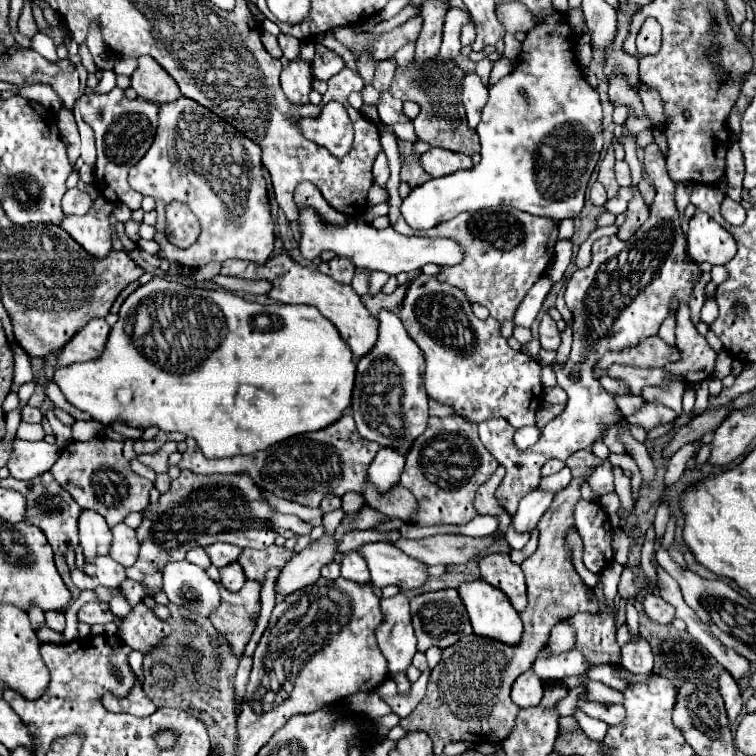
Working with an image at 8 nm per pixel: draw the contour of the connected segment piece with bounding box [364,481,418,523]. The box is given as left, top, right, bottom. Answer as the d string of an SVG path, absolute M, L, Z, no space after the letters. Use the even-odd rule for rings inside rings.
M368 481L366 485L366 491L364 491L364 501L378 509L380 513L392 517L392 519L400 519L404 523L412 523L414 521L414 515L418 511L418 503L416 503L416 497L412 493L408 493L408 489L404 489L402 485L394 487L392 493L384 495L380 499L380 495L374 491L372 483Z

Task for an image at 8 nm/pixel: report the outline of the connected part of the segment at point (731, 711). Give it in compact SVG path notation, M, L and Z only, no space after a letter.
M728 671L720 673L718 679L718 691L726 703L726 711L728 711L728 719L736 721L736 717L740 715L742 709L742 695L740 695L740 687L738 683L732 679L732 675L728 675Z

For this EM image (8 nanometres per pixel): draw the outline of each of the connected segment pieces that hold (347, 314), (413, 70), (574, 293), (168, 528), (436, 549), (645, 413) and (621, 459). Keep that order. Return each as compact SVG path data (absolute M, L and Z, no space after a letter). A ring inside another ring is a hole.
M278 255L260 267L250 263L250 261L232 261L230 259L230 261L222 263L222 275L240 277L240 279L268 279L274 283L274 289L270 293L270 297L274 301L290 303L290 305L312 305L312 307L316 307L326 319L330 319L338 327L342 339L350 345L356 359L364 357L376 345L378 317L374 317L364 307L360 295L352 289L352 285L336 283L334 279L328 279L328 275L324 275L316 269L308 269L308 267L298 265L288 255Z
M436 57L424 67L420 67L420 63L416 61L410 61L406 67L396 67L390 93L400 101L414 101L420 105L420 115L414 119L416 137L420 141L426 141L432 147L442 147L464 155L476 155L480 153L480 141L476 131L468 127L464 105L460 103L462 79L464 71L454 61L444 63L444 59Z
M656 143L644 149L644 169L656 187L656 199L650 205L650 219L630 241L620 241L618 237L600 237L594 241L590 267L578 269L564 291L566 305L574 313L574 343L566 365L554 363L552 369L558 385L568 393L566 409L544 427L540 441L526 451L520 451L514 445L516 429L504 419L486 419L478 425L484 447L506 467L506 477L494 497L510 517L516 513L518 501L540 485L540 471L546 461L566 461L574 451L588 449L592 443L602 441L604 433L612 425L620 423L614 397L594 377L596 361L608 349L622 351L656 335L662 321L668 317L670 299L678 297L680 303L686 303L692 297L692 287L700 269L694 261L686 259L686 241L674 205L676 183L668 177L664 155Z
M182 471L170 489L160 495L158 505L148 505L142 511L142 523L136 529L140 555L138 561L126 569L126 575L144 585L146 597L154 597L162 591L164 565L182 561L194 547L232 543L242 549L264 549L272 545L276 533L270 531L266 521L270 513L274 513L274 509L260 497L256 483L248 475L196 475Z
M498 531L494 535L488 537L466 537L466 535L434 535L434 537L424 537L424 539L404 539L400 537L394 545L404 551L408 557L414 557L426 565L462 565L466 561L470 561L472 557L476 557L482 549L486 549L490 543L494 543L496 537L502 537Z
M642 405L640 411L630 415L630 421L642 425L646 431L650 431L662 423L670 423L674 419L676 419L676 413L666 409L664 405ZM656 407L662 407L662 409L656 409Z
M610 453L609 460L612 465L621 467L624 471L631 471L633 482L631 482L632 493L635 499L635 502L638 499L638 491L641 487L642 476L636 462L632 457L624 454L613 454Z

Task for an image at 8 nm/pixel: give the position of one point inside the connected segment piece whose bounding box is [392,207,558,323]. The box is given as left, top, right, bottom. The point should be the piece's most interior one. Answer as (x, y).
(506, 251)

